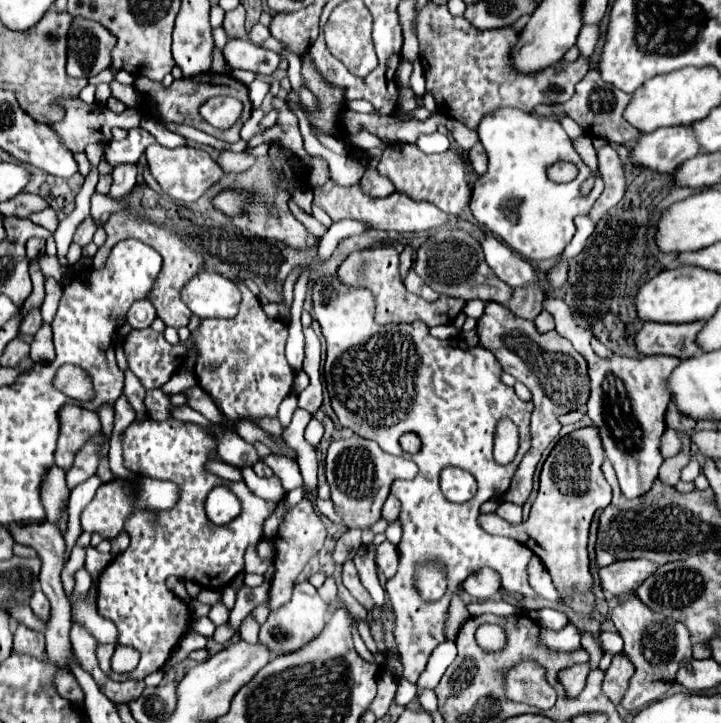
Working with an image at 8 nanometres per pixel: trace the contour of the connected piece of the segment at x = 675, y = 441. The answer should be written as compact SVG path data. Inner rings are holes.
M667 428L665 434L663 434L663 438L661 438L661 454L663 454L663 458L675 456L675 454L679 452L679 446L681 446L681 442L679 442L679 434L677 434L675 430Z

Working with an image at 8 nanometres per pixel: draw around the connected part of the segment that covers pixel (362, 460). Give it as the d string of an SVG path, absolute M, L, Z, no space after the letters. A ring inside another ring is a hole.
M357 434L349 436L349 438L339 438L333 440L329 450L327 450L327 466L325 466L325 476L327 482L331 486L331 500L335 502L335 510L339 512L339 516L345 520L347 528L369 528L371 524L375 524L381 518L381 506L387 500L389 492L391 492L391 484L395 478L413 478L417 474L417 464L413 460L407 458L397 458L391 456L387 452L383 452L373 440L365 440Z

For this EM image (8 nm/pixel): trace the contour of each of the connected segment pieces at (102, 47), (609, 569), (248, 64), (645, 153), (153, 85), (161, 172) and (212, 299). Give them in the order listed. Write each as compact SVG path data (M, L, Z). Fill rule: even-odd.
M75 18L67 44L67 74L73 78L91 78L111 66L115 36L101 24Z
M623 560L613 562L599 570L601 586L613 596L625 596L635 590L643 580L647 580L659 566L649 564L649 560Z
M229 38L223 48L223 56L231 68L251 70L255 74L273 74L281 62L279 54L255 46L247 38Z
M691 126L659 128L643 134L631 152L631 160L643 168L657 172L673 172L677 164L701 154L701 146L693 136Z
M205 72L205 74L199 74L199 76L193 76L193 78L181 78L181 80L173 80L173 84L169 88L163 88L159 82L153 82L153 80L145 80L145 78L137 78L135 80L135 88L141 92L141 94L149 94L151 100L155 102L155 112L157 112L157 118L163 120L163 122L177 122L177 124L187 124L187 126L193 126L197 130L203 130L219 140L227 140L227 142L237 142L239 140L239 130L243 126L243 122L249 118L251 114L251 102L249 102L249 96L247 96L247 86L237 82L235 78L231 78L229 74L215 74L215 72ZM213 96L233 96L237 100L241 100L243 104L243 112L241 112L241 122L239 122L239 128L233 128L233 130L217 130L213 128L211 124L207 124L201 116L199 116L199 106L213 98Z
M151 144L145 152L147 156L147 164L149 170L153 174L153 178L159 182L161 190L183 204L191 204L195 200L199 200L213 184L217 184L223 176L223 170L219 168L219 164L205 152L199 148L191 148L191 146L177 146L173 150L163 148L159 144Z
M203 270L185 284L181 298L199 318L233 318L239 310L241 290L233 280L213 270Z

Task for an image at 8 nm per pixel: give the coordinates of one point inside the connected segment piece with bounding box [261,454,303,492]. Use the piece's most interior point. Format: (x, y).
(287, 471)

